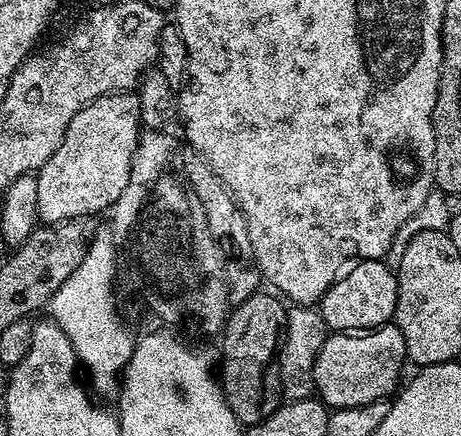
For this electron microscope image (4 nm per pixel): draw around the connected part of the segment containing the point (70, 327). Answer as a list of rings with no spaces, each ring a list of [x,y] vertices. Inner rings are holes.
[[[110,229],[96,233],[87,244],[87,251],[73,271],[73,276],[53,292],[49,303],[50,321],[55,322],[69,336],[75,349],[79,365],[91,377],[89,386],[100,399],[118,399],[123,372],[127,362],[135,351],[135,342],[131,334],[119,323],[115,315],[115,273],[119,270],[121,250]]]

